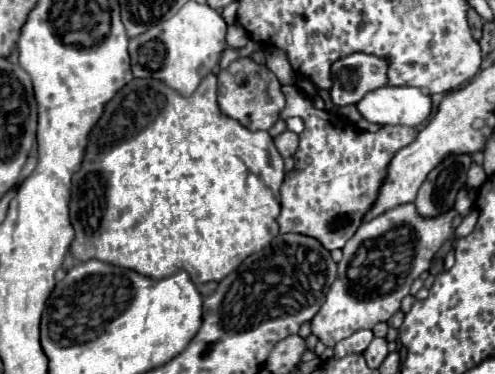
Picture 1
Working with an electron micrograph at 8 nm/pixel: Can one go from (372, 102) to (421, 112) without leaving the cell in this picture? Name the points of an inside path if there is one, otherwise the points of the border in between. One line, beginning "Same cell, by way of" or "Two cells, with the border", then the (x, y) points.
Same cell, by way of (400, 104)

